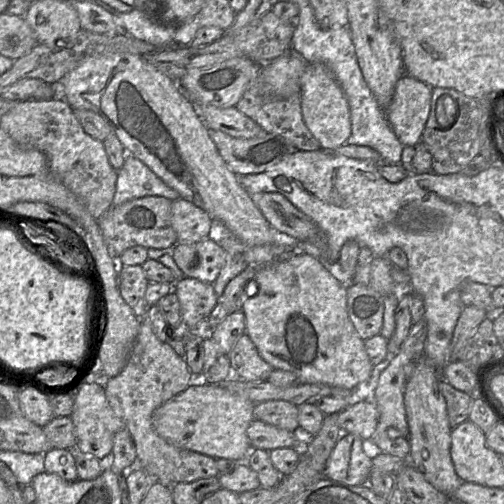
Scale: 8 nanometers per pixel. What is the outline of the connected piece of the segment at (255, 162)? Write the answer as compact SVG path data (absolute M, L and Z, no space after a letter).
M208 129L208 134L229 169L239 177L263 173L281 162L285 157L297 151L297 149L282 136L268 132L263 136L251 139L235 138L222 131L213 129Z

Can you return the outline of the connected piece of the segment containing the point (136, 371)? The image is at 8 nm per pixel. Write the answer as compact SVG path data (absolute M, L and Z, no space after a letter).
M146 319L140 320L138 335L123 370L118 375L103 380L106 396L124 421L135 444L136 466L141 467L153 481L165 486L218 477L220 474L215 458L168 443L156 433L152 424L154 411L194 382L195 376L185 358L179 356L168 343L160 341Z

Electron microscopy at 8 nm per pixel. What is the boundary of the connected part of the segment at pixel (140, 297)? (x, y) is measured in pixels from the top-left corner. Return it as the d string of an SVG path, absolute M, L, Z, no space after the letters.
M122 266L119 274L120 293L138 318L144 318L148 309L145 292L150 282L141 266Z

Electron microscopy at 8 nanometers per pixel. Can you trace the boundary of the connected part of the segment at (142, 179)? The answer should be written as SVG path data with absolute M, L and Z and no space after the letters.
M127 153L123 166L118 170L111 207L115 208L127 201L146 196L160 196L171 201L180 198L177 191L169 187L143 162Z

